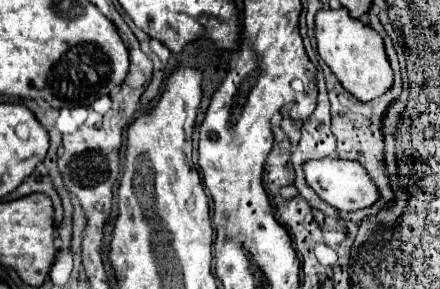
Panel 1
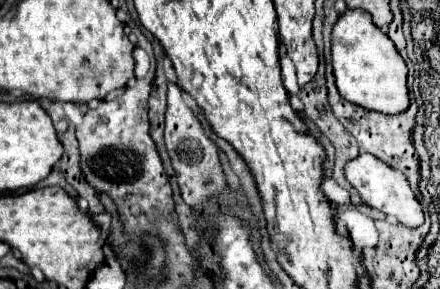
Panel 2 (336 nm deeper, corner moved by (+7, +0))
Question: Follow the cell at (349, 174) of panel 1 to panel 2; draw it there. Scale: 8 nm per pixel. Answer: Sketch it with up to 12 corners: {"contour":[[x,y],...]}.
{"contour":[[373,154],[349,160],[363,204],[405,226],[423,224],[405,176]]}

